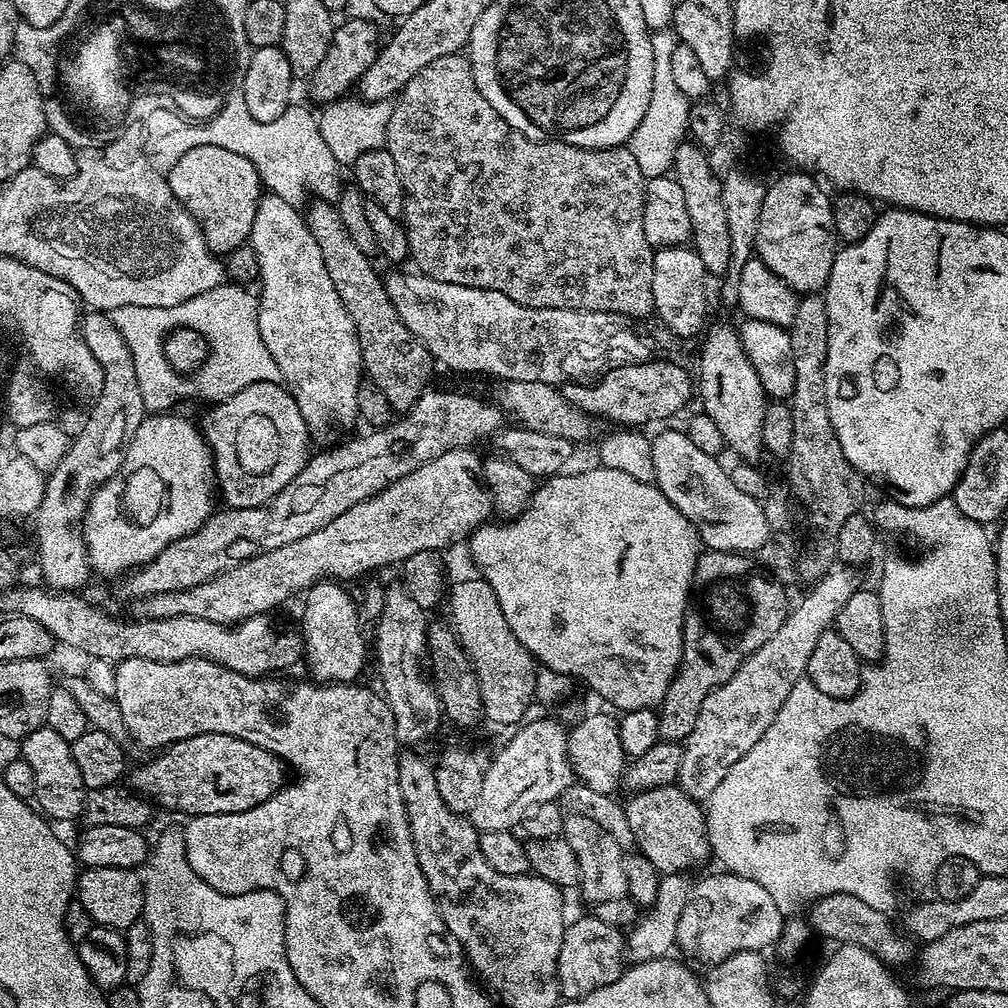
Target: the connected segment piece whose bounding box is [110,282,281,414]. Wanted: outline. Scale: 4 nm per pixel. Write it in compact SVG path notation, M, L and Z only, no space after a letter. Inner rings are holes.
M225 282L214 286L214 290L206 290L186 302L178 302L176 306L122 306L111 312L114 326L118 326L118 334L126 338L126 346L130 350L130 358L134 358L134 374L138 374L138 391L142 394L145 413L164 414L175 406L179 400L187 396L197 396L207 402L219 402L238 394L238 390L246 390L246 386L254 386L258 382L281 383L278 362L274 362L274 354L266 350L266 342L262 342L262 334L258 330L258 300L252 296L243 284ZM176 328L189 328L192 333L203 337L206 341L207 356L199 368L191 374L181 374L164 357L164 340L169 332Z

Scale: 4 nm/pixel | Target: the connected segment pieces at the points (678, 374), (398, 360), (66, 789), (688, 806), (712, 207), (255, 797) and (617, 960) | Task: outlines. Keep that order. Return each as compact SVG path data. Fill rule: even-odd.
M668 360L631 362L621 368L612 368L597 384L563 385L564 397L584 412L601 421L613 420L616 426L644 426L651 420L668 420L675 412L680 412L684 404L694 400L694 376L680 364Z
M316 198L307 208L308 229L310 234L314 234L314 242L318 242L318 250L322 250L326 274L330 274L334 290L338 290L338 298L342 298L342 306L346 306L354 322L363 371L367 379L373 380L378 390L390 398L393 413L407 414L429 387L428 379L434 369L432 355L419 338L410 334L406 322L402 322L398 310L394 310L394 302L390 302L390 294L386 294L381 273L376 273L372 265L375 263L366 254L362 254L358 242L350 238L350 233L342 223L339 207L335 203Z
M48 727L39 728L25 736L22 741L22 758L30 762L30 771L34 774L36 783L35 803L39 811L49 821L72 820L84 811L86 789L82 782L82 774L78 774L78 762L74 762L72 745L66 738L54 734Z
M675 783L647 789L645 792L636 792L628 797L630 798L626 800L624 809L626 810L626 822L630 822L630 830L636 839L635 847L640 855L645 856L660 871L661 877L691 873L691 868L696 868L704 859L709 859L708 821L701 801L688 796Z
M683 142L678 146L671 169L671 175L676 177L678 186L682 186L682 195L686 198L686 210L690 210L691 247L695 248L698 258L702 258L702 266L709 277L720 278L724 275L730 263L729 224L726 223L725 203L722 202L723 186L721 177L712 169L708 161L709 153L695 142Z
M194 734L194 738L182 738L169 744L159 754L153 755L149 764L127 773L126 784L133 793L147 798L153 805L161 804L172 812L185 812L185 817L204 814L238 814L266 802L286 783L286 765L270 750L254 746L242 738L230 734Z
M594 914L580 916L564 930L562 950L558 954L560 992L564 1000L577 1000L602 986L610 986L626 967L626 936L614 926L606 926Z

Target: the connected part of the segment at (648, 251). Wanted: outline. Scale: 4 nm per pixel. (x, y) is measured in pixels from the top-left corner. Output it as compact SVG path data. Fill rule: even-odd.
M457 54L434 58L430 66L418 70L418 74L414 74L414 78L406 82L406 86L392 104L386 147L390 154L394 154L394 163L398 166L398 174L404 187L402 223L408 232L408 251L411 259L416 259L415 267L423 275L438 282L450 282L454 286L493 288L506 294L506 298L514 298L514 302L531 308L606 310L631 316L637 322L643 321L643 316L653 315L654 249L650 242L646 242L646 234L642 234L642 206L646 179L628 146L583 148L551 138L537 140L514 130L514 126L510 126L510 122L506 122L506 118L502 118L502 114L498 114L498 110L494 110L490 102L486 102L482 90L478 90L478 82L474 82L472 64L467 55Z

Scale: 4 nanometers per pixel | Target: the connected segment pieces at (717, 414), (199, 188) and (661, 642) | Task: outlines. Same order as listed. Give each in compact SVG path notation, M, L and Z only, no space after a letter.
M735 323L716 324L707 329L703 337L704 345L700 348L700 376L698 372L698 400L701 400L702 410L722 430L727 451L733 452L736 458L744 462L759 461L759 456L765 455L762 442L762 418L766 407L766 397L762 390L762 382L758 382L758 374L754 374L754 366L750 366L750 358L746 358L746 350L742 350L740 334Z
M203 144L186 150L166 175L174 198L186 206L204 231L208 249L227 254L249 243L262 195L260 175L250 158L242 158L234 150L222 150L222 146Z
M595 467L585 472L569 471L567 474L547 477L537 487L528 509L521 516L513 516L507 522L496 522L500 524L489 522L480 525L470 537L472 560L480 571L477 573L490 586L490 590L494 590L498 606L502 606L502 614L506 614L510 630L514 630L514 638L518 638L518 642L522 642L522 646L526 646L528 653L543 667L569 678L577 676L582 683L589 684L606 703L620 708L621 713L643 708L655 709L663 702L670 682L676 677L684 653L684 622L690 608L692 575L698 559L698 533L655 483L638 482L638 478L622 474L622 470Z

